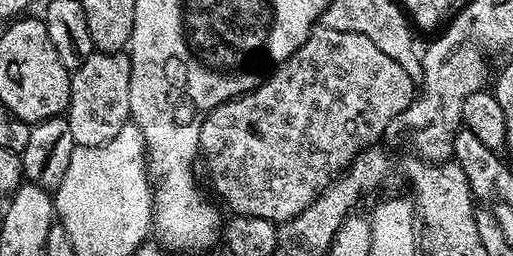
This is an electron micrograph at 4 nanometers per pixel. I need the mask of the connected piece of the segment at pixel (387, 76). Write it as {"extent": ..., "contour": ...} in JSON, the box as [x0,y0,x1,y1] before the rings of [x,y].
{"extent":[199,26,414,226],"contour":[[[323,26],[313,27],[311,34],[306,38],[306,42],[302,42],[299,50],[283,64],[271,69],[270,75],[261,79],[260,85],[253,92],[248,92],[245,96],[236,96],[233,100],[227,100],[225,104],[220,104],[204,117],[200,131],[199,155],[202,157],[202,164],[204,160],[205,166],[208,167],[208,176],[212,179],[213,190],[233,208],[231,211],[237,216],[266,218],[271,224],[277,226],[285,224],[287,220],[292,220],[298,214],[302,214],[302,210],[306,210],[306,206],[310,206],[310,202],[317,200],[331,186],[333,179],[352,165],[352,159],[358,153],[371,149],[372,143],[383,137],[389,122],[398,114],[402,114],[402,110],[406,110],[406,106],[412,104],[414,99],[414,89],[412,90],[412,88],[414,88],[414,81],[410,78],[410,74],[406,74],[406,70],[402,70],[402,66],[398,66],[398,62],[394,62],[394,58],[382,54],[382,50],[378,50],[378,46],[374,46],[374,42],[370,42],[370,38],[366,38],[366,34],[354,34],[346,30],[330,30]]]}

